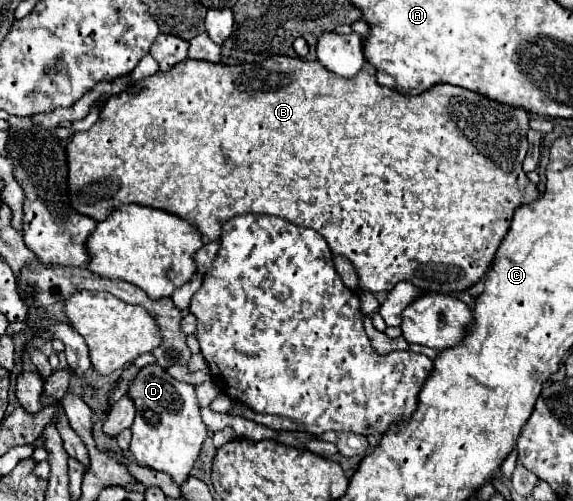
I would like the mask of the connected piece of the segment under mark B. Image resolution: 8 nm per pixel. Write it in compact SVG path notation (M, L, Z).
M272 56L258 64L226 66L206 60L188 60L174 66L170 72L156 72L142 82L142 90L124 90L110 96L98 122L86 132L74 132L66 144L68 158L68 198L76 212L90 216L98 222L106 220L118 206L142 204L174 212L198 226L206 242L220 238L222 226L242 214L272 214L284 218L296 226L312 228L328 240L334 254L346 256L360 274L360 290L390 292L398 282L408 280L426 292L460 292L476 284L492 264L504 236L510 230L514 210L530 204L538 198L538 188L522 170L522 160L528 150L528 112L498 104L482 94L470 92L452 84L436 84L418 96L404 96L388 86L380 86L376 80L376 68L364 66L360 78L336 78L330 70L314 60Z

